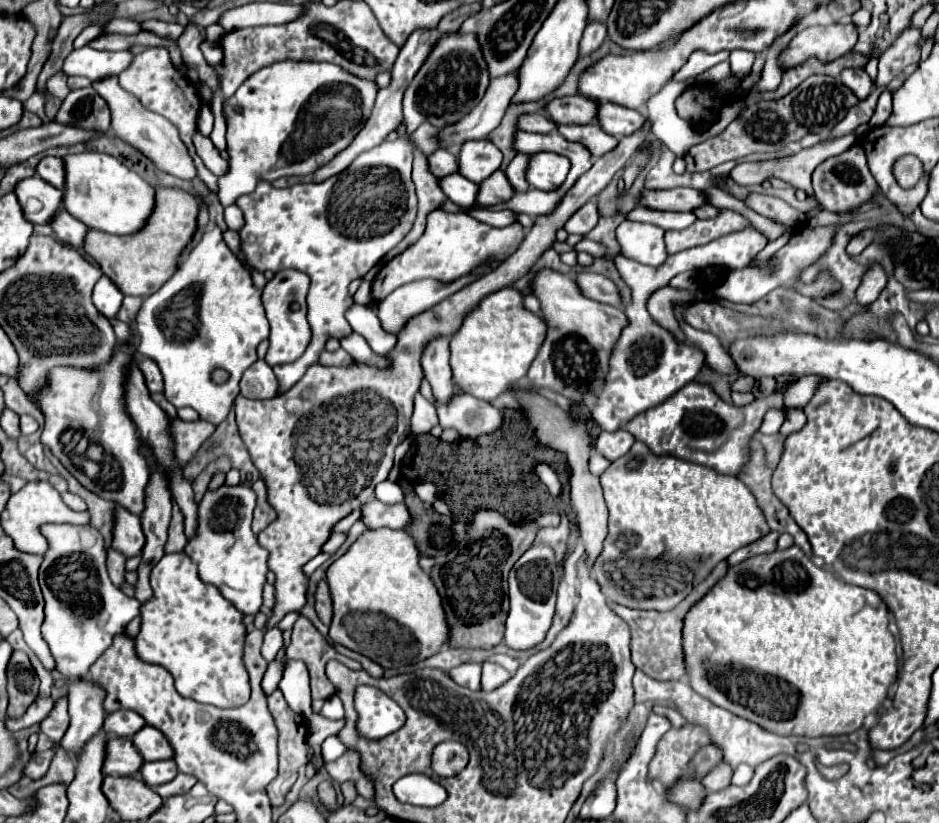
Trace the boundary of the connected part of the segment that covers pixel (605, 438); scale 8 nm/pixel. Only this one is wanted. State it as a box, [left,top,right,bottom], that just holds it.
[597,430,635,462]

